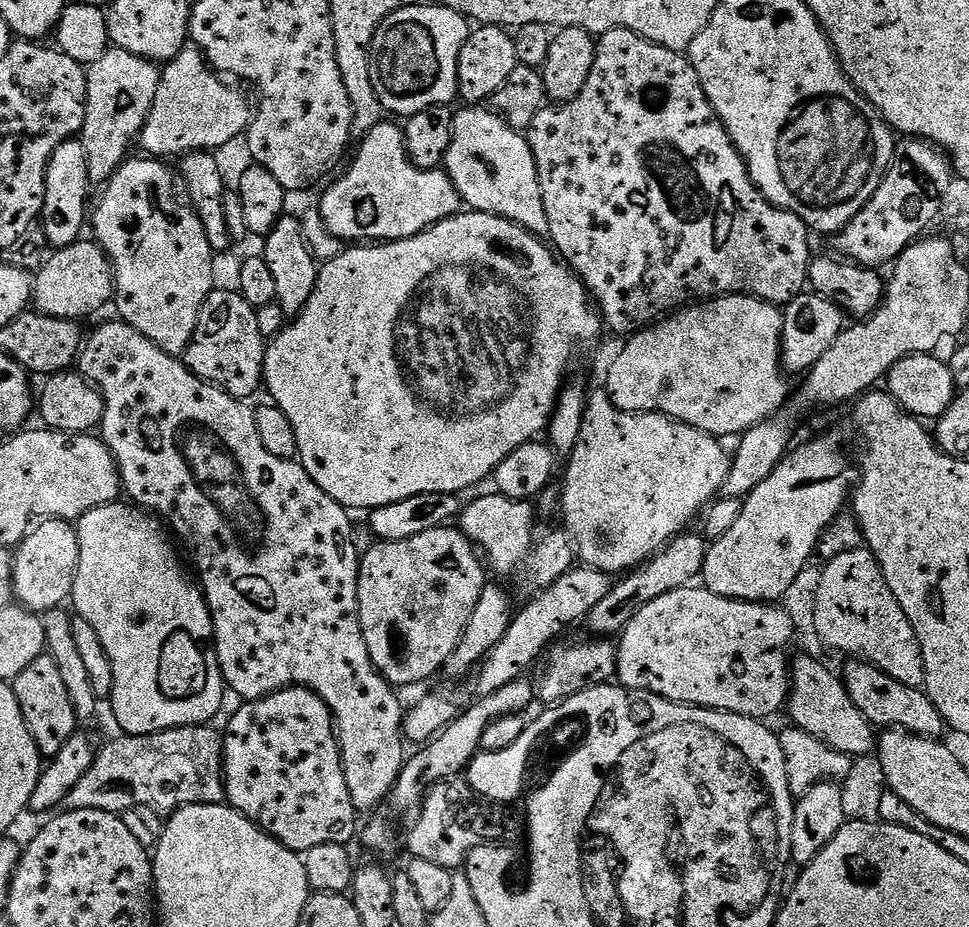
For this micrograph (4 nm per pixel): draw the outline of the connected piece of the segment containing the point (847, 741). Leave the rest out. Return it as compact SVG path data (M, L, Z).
M800 656L797 660L795 657L791 661L790 695L786 701L786 712L792 715L791 723L795 727L801 728L806 734L810 734L814 738L826 742L840 752L847 752L853 758L864 756L871 748L873 751L877 747L878 736L874 731L874 725L864 717L862 710L858 710L858 706L854 706L847 688L844 687L843 679L837 673L835 676L822 661L815 660L812 656Z

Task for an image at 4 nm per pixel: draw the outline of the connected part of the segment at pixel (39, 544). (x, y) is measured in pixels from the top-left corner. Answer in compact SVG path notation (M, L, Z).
M42 520L20 541L14 552L14 596L33 614L59 608L71 597L80 557L78 534L67 520Z

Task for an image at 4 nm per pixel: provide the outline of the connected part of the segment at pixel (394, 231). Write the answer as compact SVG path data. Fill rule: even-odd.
M381 126L370 130L359 144L348 173L331 181L318 206L337 239L360 242L365 236L368 242L405 240L461 211L460 194L447 171L418 168L408 159L403 131Z

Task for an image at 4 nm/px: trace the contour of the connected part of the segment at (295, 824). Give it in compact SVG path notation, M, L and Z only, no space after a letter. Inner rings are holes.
M297 686L239 706L228 724L228 732L223 733L227 803L294 853L303 854L314 850L314 846L327 844L351 845L351 840L355 841L358 836L358 809L346 786L340 739L336 737L332 711L326 702L322 702L318 693Z

